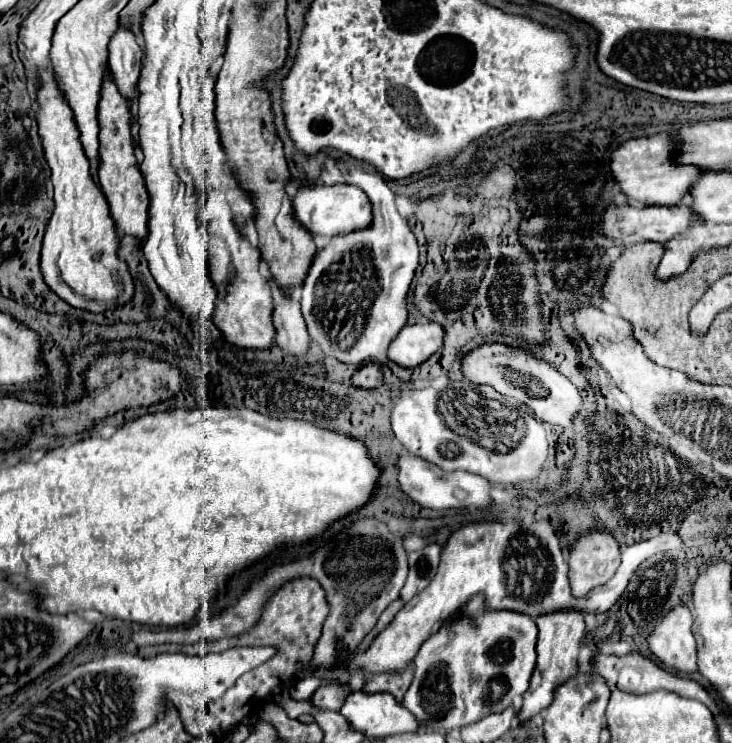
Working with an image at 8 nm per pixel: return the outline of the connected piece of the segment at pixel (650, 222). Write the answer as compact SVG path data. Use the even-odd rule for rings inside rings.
M621 205L621 207L609 207L603 221L603 233L611 239L623 239L627 235L641 235L643 239L665 243L671 239L671 235L679 235L679 231L687 231L687 225L693 221L695 213L689 205L675 205L675 207L663 207L663 205Z

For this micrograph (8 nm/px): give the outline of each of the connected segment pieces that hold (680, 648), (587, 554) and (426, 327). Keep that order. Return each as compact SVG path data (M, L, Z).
M685 605L671 609L649 635L649 649L665 665L679 673L697 671L697 643L691 633L691 611Z
M607 533L581 537L569 555L569 581L575 597L585 597L591 589L605 585L621 563L617 541Z
M439 323L405 325L389 347L389 359L403 367L417 367L443 347L445 329Z

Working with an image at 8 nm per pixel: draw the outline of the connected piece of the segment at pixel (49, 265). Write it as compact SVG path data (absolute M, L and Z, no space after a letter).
M51 69L49 73L51 75L45 77L43 83L39 83L39 91L35 93L35 101L39 105L39 135L55 187L55 211L43 237L41 271L47 285L59 297L63 297L61 283L81 295L81 299L65 299L69 305L101 313L117 305L117 297L123 289L121 279L115 277L117 269L121 267L121 259L117 257L115 223L109 215L107 199L93 179L83 145L79 143L79 129L75 127L75 119L71 119L71 107L67 107L67 99L63 99L63 93L59 91L59 83L55 83L55 75Z

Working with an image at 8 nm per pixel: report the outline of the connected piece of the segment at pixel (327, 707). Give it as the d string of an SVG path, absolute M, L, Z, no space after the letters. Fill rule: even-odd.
M323 685L313 693L311 703L321 711L339 711L347 691L349 689L343 685Z

